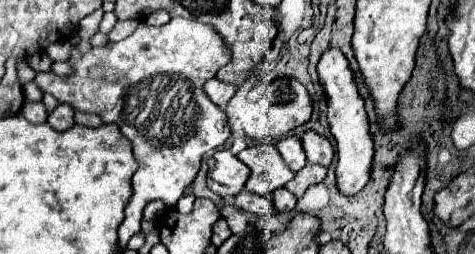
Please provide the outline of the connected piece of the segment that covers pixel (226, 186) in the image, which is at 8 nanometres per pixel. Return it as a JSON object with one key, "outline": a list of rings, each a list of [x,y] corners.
{"outline":[[[228,149],[216,151],[212,156],[210,176],[207,185],[210,190],[222,198],[236,196],[242,191],[246,179],[248,179],[248,169],[242,165],[236,155],[232,155]]]}

